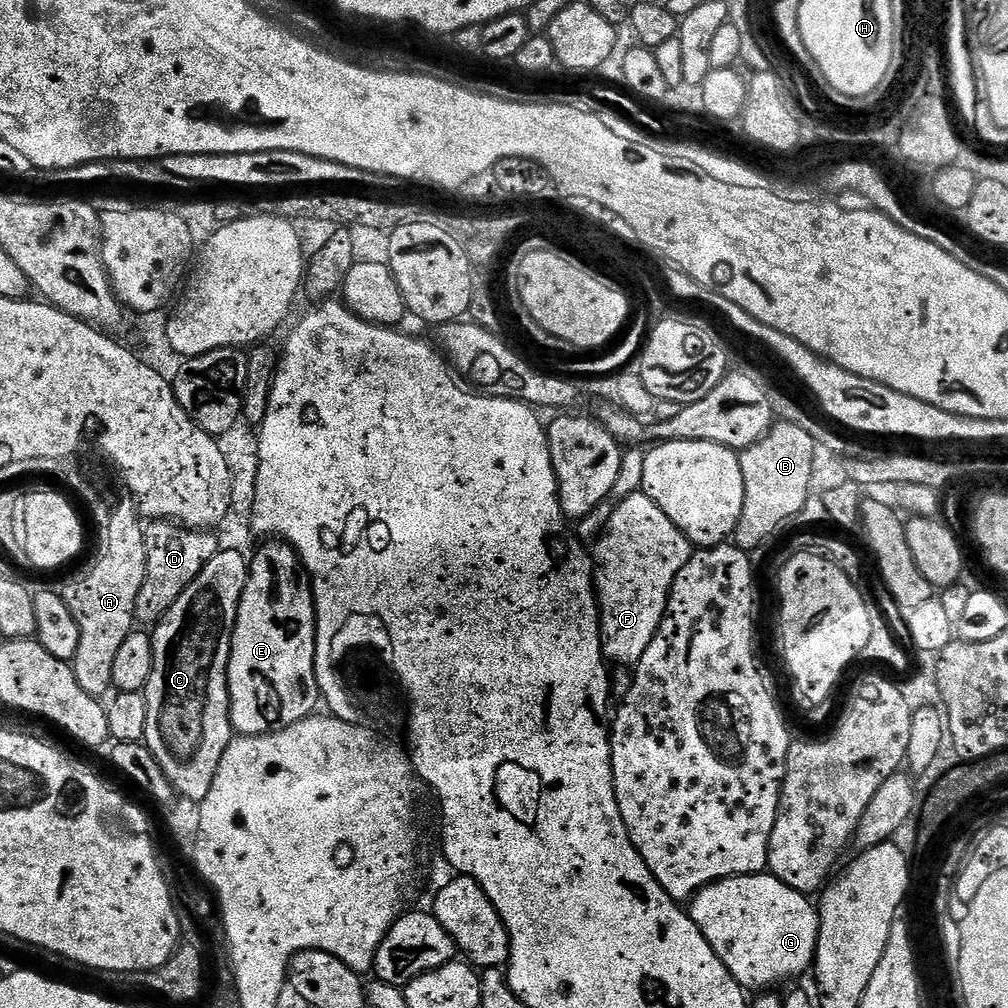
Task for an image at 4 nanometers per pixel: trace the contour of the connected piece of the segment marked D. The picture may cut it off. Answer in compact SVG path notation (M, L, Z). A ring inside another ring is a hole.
M152 522L144 528L146 546L146 578L142 590L138 590L138 602L134 602L136 624L155 626L160 619L178 602L182 590L202 574L202 566L219 552L219 542L215 535L204 530L189 530L171 522Z

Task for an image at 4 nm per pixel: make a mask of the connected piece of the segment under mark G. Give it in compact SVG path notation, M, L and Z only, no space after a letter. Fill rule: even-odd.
M767 871L755 872L753 876L731 876L716 880L701 888L690 901L692 920L702 930L706 942L718 954L722 966L745 990L772 990L783 980L792 980L813 967L816 958L816 942L820 933L820 913L805 893L786 886L778 877Z

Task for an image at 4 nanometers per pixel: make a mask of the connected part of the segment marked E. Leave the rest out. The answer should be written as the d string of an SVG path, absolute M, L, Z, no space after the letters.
M287 542L261 544L264 545L258 550L256 548L250 556L248 581L246 590L240 596L236 626L232 630L232 653L228 663L232 730L241 736L261 736L277 732L286 726L294 726L313 715L322 700L314 670L316 605L312 599L311 587L302 575L300 557Z

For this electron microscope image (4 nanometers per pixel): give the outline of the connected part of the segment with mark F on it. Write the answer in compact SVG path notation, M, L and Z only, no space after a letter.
M639 490L633 492L613 507L610 520L592 546L593 587L597 595L603 652L611 663L618 662L628 668L635 667L653 641L668 605L673 580L694 551L685 535L651 502L648 495Z

